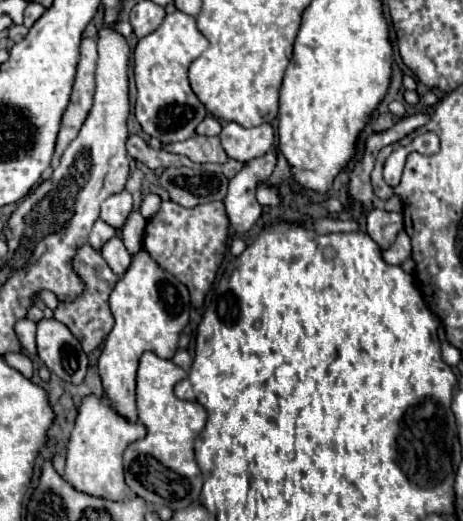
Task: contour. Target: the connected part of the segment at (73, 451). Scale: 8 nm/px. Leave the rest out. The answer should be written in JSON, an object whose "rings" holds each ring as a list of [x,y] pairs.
{"rings":[[[93,393],[87,395],[79,405],[75,427],[67,443],[63,477],[83,493],[105,497],[111,501],[123,501],[129,495],[123,475],[123,451],[129,443],[143,439],[145,435],[147,429],[141,421],[133,423],[127,417],[121,417],[105,397],[97,397]]]}

